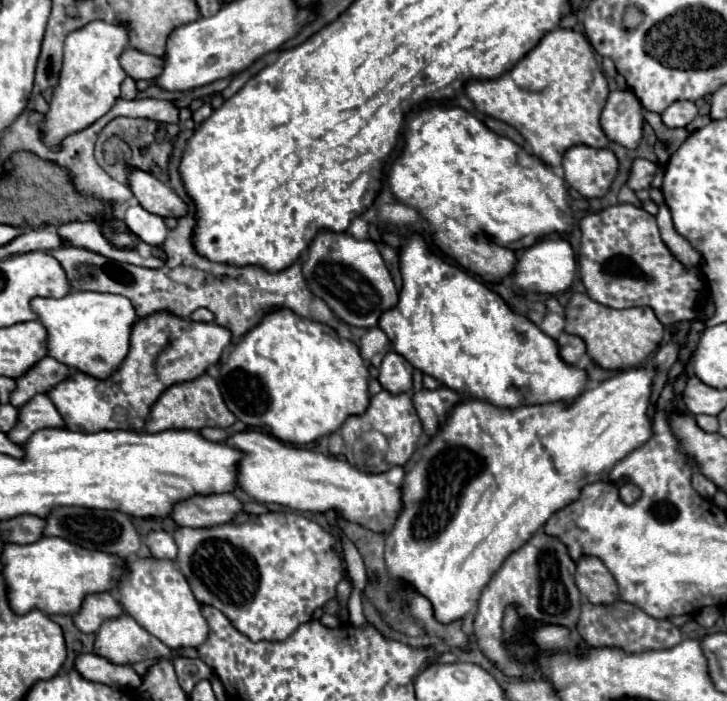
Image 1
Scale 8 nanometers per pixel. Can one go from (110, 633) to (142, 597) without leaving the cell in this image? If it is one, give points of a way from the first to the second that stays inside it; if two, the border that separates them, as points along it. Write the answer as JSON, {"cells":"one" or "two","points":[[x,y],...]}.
{"cells":"two","points":[[125,614],[135,619],[148,633],[157,637],[172,651]]}

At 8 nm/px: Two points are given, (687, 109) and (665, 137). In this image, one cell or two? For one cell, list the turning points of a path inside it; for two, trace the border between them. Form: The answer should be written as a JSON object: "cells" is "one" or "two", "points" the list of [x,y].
{"cells":"two","points":[[661,114],[662,121],[668,127],[686,128]]}

